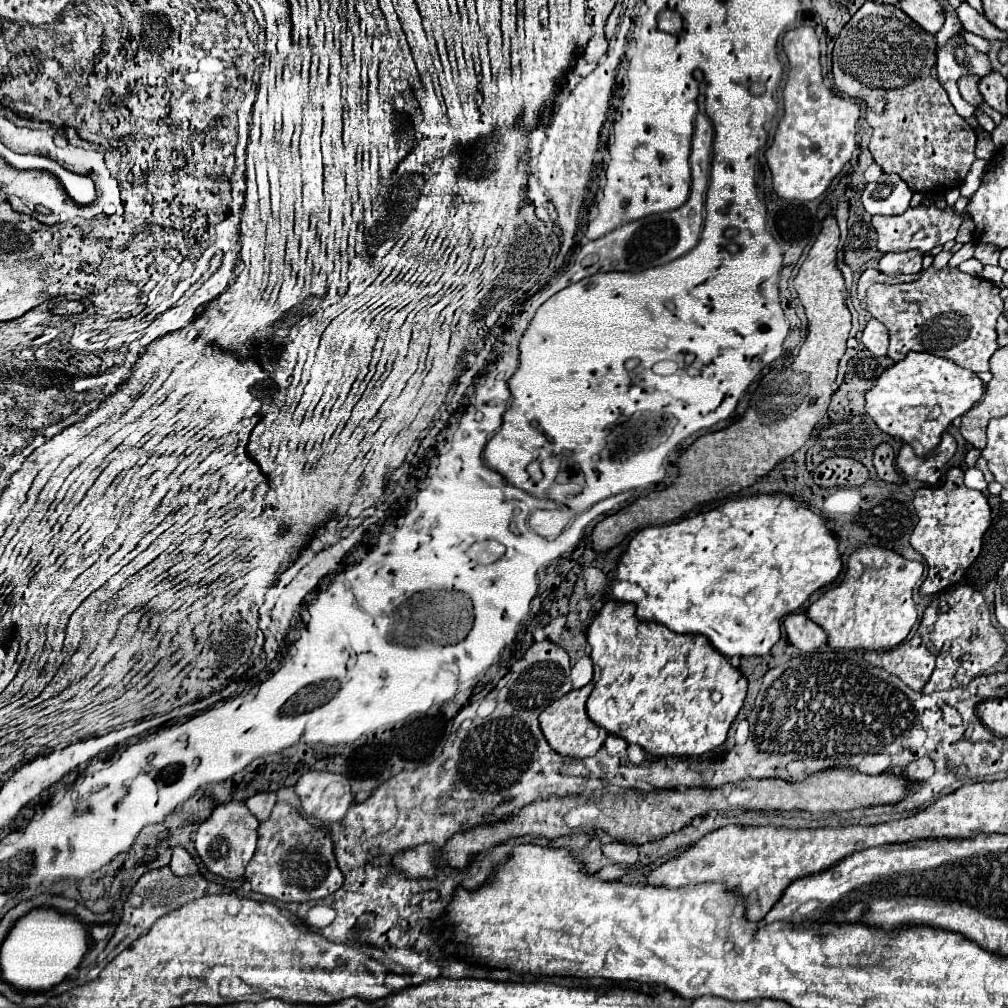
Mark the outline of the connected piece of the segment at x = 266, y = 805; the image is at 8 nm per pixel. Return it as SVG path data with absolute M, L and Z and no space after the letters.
M264 791L264 793L256 793L254 797L250 797L246 801L248 809L260 819L260 821L266 821L266 817L270 817L270 809L274 807L276 803L276 793L272 791Z

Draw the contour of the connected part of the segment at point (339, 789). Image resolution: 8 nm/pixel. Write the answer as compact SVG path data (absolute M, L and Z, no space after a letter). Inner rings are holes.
M308 771L296 783L302 811L322 823L340 821L354 801L350 781L340 773Z

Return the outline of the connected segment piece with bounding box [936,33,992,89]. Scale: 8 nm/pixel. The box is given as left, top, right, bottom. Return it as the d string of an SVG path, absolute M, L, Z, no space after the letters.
M956 33L942 49L936 51L938 55L938 81L948 89L948 85L956 85L960 77L978 75L984 77L992 73L990 57L986 53L976 51L972 45L960 41L960 33Z

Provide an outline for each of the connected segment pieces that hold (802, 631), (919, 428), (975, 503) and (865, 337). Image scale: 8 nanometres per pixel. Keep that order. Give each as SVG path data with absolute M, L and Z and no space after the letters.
M790 613L784 617L784 629L790 645L800 651L814 651L826 645L826 633L820 625L808 619L806 613Z
M910 351L906 359L886 369L866 393L866 411L886 435L912 445L918 455L928 455L938 447L946 427L976 405L982 393L984 383L976 373L954 365L950 359Z
M952 467L946 473L944 485L922 487L916 491L914 509L920 521L910 535L910 545L928 563L928 577L920 585L920 593L934 595L958 583L966 569L976 561L982 549L982 537L990 527L990 505L984 493L964 485L962 469Z
M870 319L862 331L862 343L872 355L886 355L888 349L888 331L878 319Z

